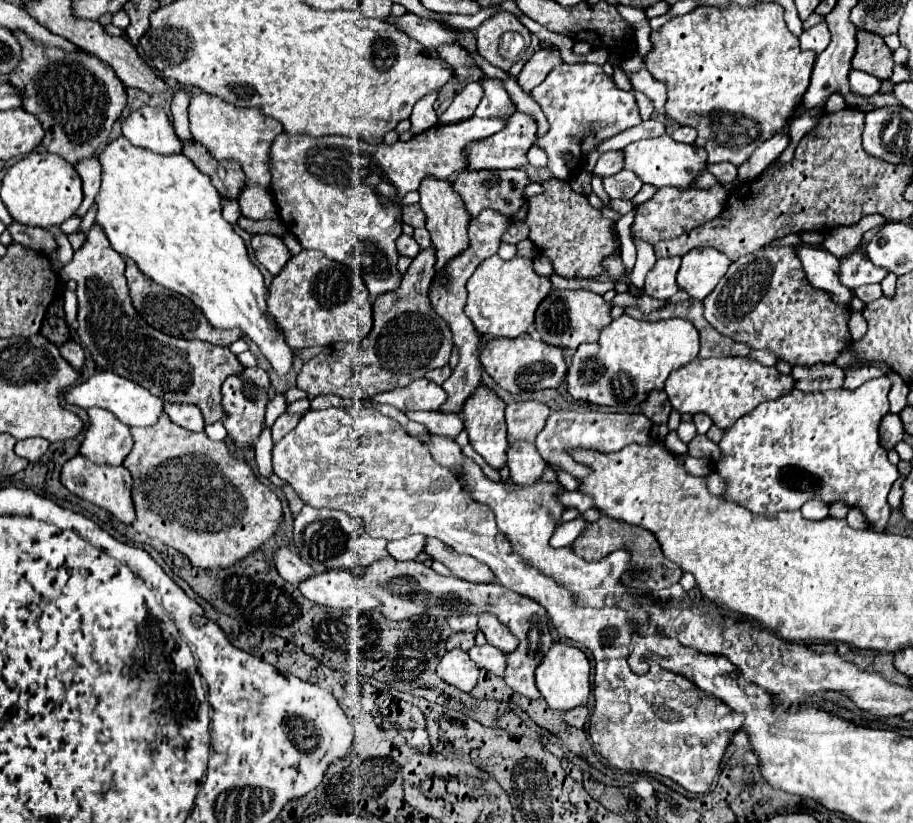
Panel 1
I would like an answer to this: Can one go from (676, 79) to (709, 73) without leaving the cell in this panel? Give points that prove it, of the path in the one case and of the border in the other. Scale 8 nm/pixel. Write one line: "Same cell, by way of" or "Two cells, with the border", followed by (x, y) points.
Same cell, by way of (688, 78)

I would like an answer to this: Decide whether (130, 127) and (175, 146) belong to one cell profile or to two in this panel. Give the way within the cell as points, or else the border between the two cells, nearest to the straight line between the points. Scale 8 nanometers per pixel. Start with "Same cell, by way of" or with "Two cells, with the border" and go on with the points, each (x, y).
Same cell, by way of (155, 141)

